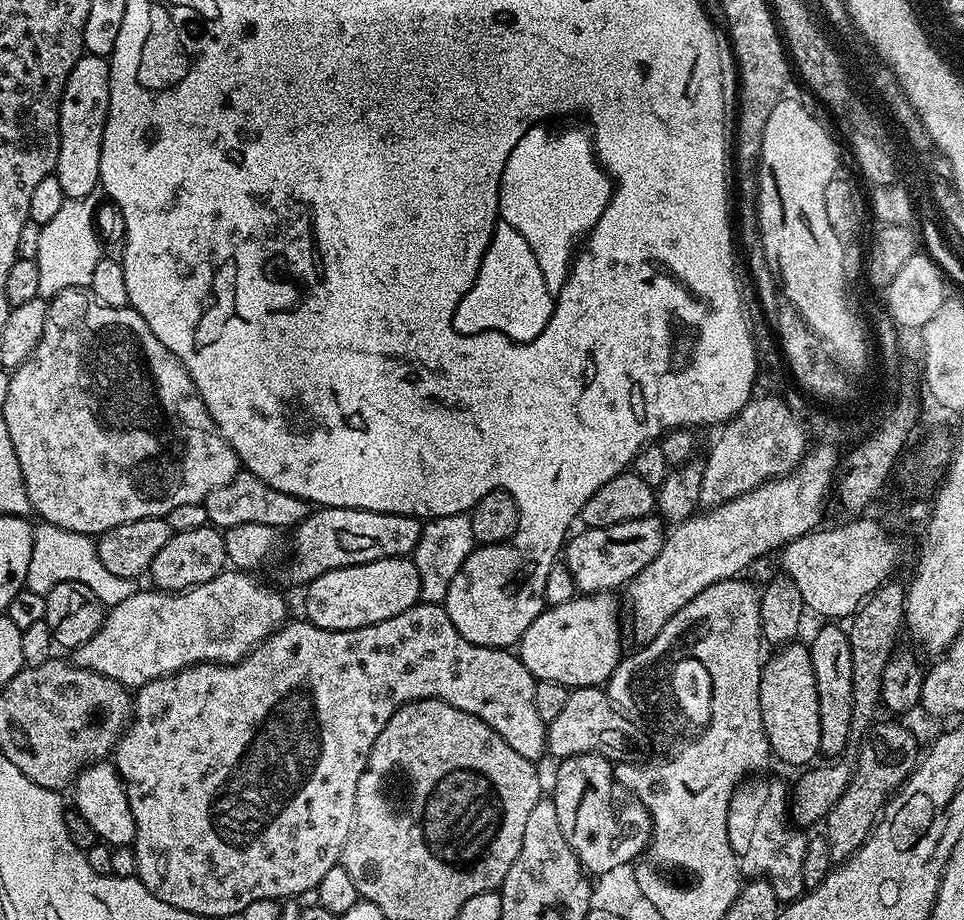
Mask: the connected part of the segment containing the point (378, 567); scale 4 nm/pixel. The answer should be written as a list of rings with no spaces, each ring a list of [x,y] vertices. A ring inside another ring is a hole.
[[[391,556],[385,560],[330,570],[306,585],[305,592],[308,593],[304,596],[303,615],[307,620],[331,632],[345,632],[386,622],[386,618],[410,610],[410,606],[420,600],[420,579],[411,558]]]

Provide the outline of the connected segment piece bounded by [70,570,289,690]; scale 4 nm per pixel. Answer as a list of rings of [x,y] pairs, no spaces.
[[[225,570],[210,578],[210,582],[202,582],[193,588],[187,588],[185,592],[133,591],[126,602],[118,602],[107,609],[104,624],[98,634],[94,634],[90,642],[78,646],[71,653],[71,663],[94,670],[106,678],[114,678],[114,682],[123,684],[129,690],[180,672],[191,664],[237,664],[285,623],[289,615],[283,598],[274,589],[259,584],[256,578],[247,572]]]

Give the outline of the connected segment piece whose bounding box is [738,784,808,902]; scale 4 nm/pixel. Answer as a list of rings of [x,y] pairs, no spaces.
[[[772,784],[768,797],[756,812],[752,833],[748,836],[748,849],[742,852],[738,863],[741,873],[748,878],[763,878],[774,886],[774,894],[782,902],[799,900],[806,889],[802,882],[802,858],[806,858],[808,836],[790,823],[790,792],[787,787]]]

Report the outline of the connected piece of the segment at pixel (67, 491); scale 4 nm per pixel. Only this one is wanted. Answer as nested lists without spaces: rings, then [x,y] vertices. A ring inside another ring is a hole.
[[[71,288],[70,290],[62,290],[52,299],[48,300],[48,313],[46,314],[46,330],[42,330],[42,338],[38,342],[38,346],[34,350],[34,354],[30,354],[30,358],[26,358],[26,362],[22,362],[22,366],[18,366],[11,375],[8,376],[8,389],[6,390],[6,406],[3,408],[6,414],[6,430],[10,430],[10,438],[8,441],[14,442],[14,454],[18,454],[18,466],[22,466],[22,478],[26,486],[26,494],[28,502],[33,513],[40,515],[39,519],[45,524],[53,524],[59,528],[65,528],[71,532],[81,532],[83,536],[97,537],[100,533],[110,530],[114,526],[122,526],[126,522],[134,522],[135,520],[145,520],[146,518],[164,518],[170,510],[174,510],[174,506],[183,506],[189,502],[195,504],[203,504],[206,494],[210,494],[210,490],[218,490],[218,486],[226,486],[236,477],[237,472],[241,471],[242,465],[239,458],[236,457],[236,451],[230,446],[230,442],[226,442],[226,438],[220,432],[220,427],[214,422],[214,418],[210,418],[210,410],[202,402],[202,398],[198,394],[198,390],[194,386],[194,382],[190,378],[188,371],[182,366],[182,362],[170,350],[166,350],[166,346],[162,346],[162,342],[158,342],[158,338],[154,338],[154,330],[150,330],[150,326],[146,326],[146,322],[142,318],[142,314],[135,312],[131,306],[127,308],[115,308],[109,304],[103,304],[88,288]]]

